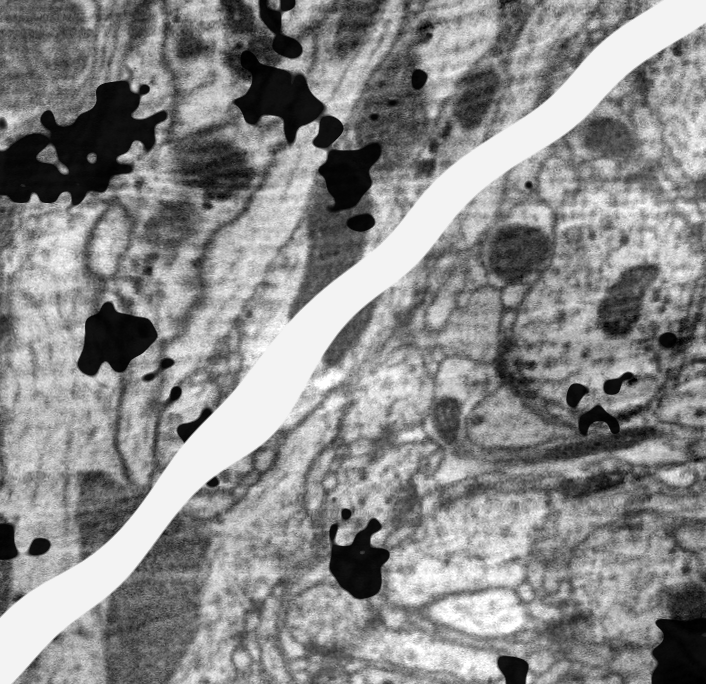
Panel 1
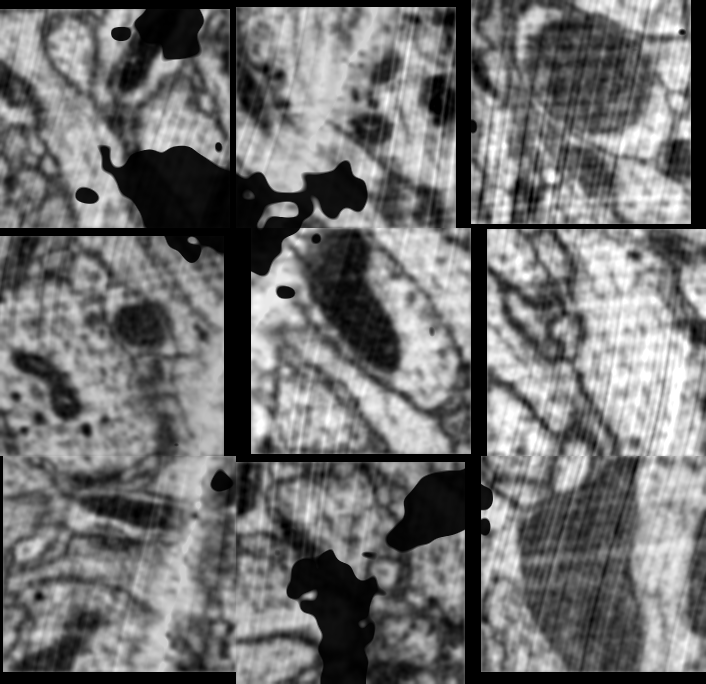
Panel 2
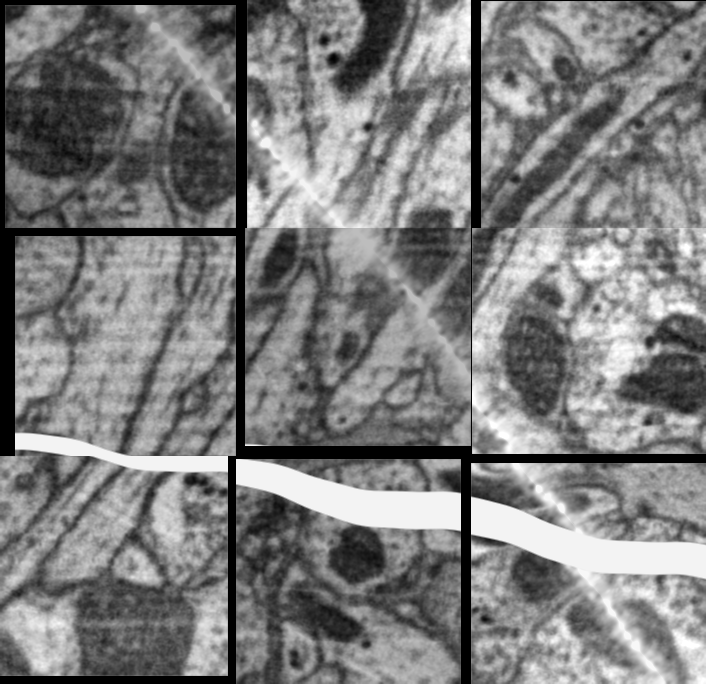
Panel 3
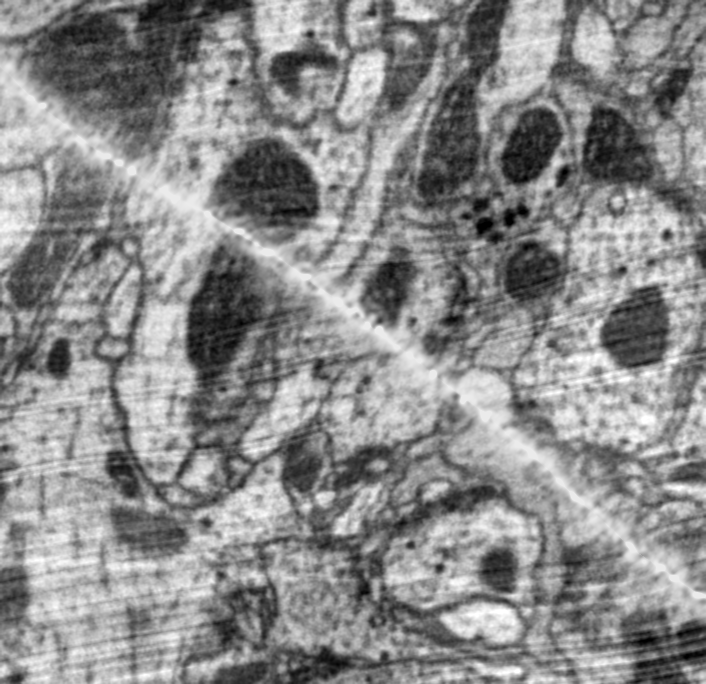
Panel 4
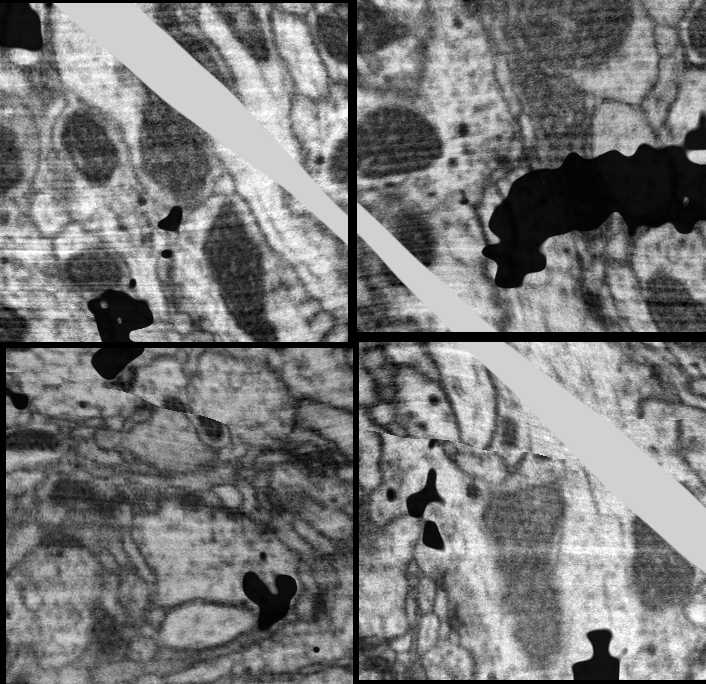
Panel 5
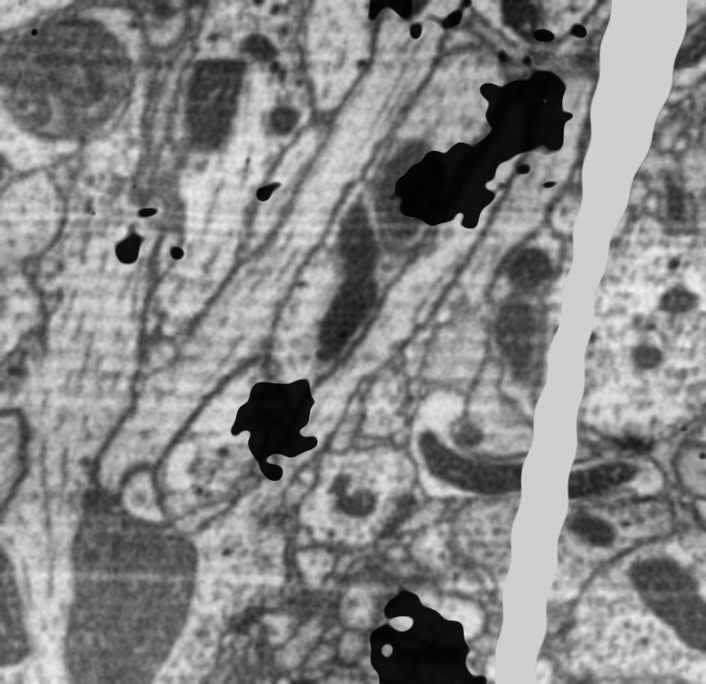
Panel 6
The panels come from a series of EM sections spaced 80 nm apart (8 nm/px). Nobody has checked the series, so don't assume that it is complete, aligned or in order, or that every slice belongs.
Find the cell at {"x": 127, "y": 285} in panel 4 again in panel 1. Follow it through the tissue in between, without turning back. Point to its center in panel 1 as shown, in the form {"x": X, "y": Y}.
{"x": 110, "y": 238}

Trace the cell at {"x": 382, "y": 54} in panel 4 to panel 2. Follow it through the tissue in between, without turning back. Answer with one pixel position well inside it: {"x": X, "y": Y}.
{"x": 350, "y": 154}

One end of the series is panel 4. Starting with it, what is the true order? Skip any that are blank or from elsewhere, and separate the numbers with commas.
4, 5, 1, 2, 6, 3

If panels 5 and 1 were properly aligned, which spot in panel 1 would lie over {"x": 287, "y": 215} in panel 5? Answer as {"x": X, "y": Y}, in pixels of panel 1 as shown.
{"x": 283, "y": 194}

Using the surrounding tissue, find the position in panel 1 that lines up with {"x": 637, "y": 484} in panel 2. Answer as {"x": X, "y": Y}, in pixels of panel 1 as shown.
{"x": 75, "y": 498}

